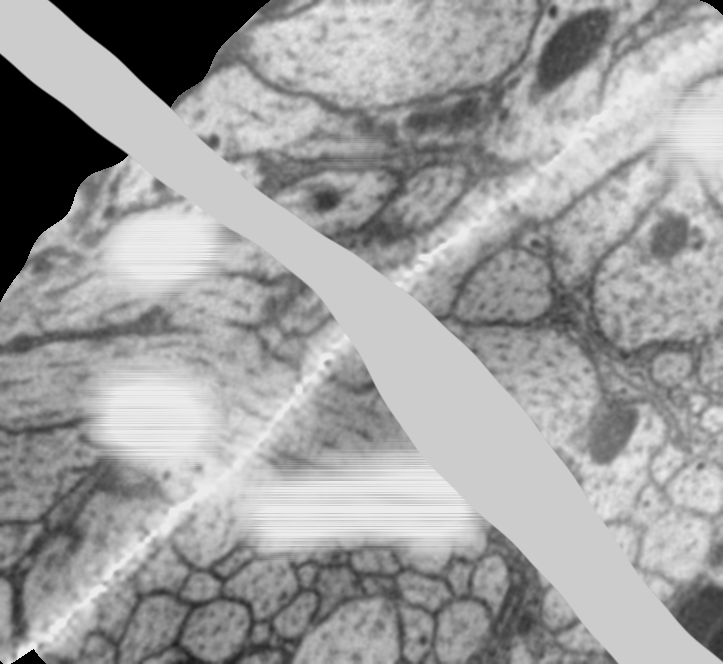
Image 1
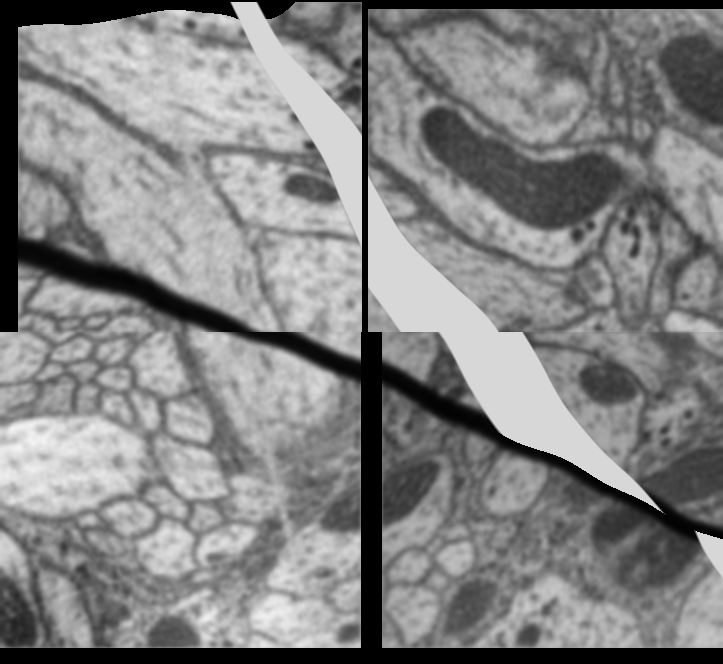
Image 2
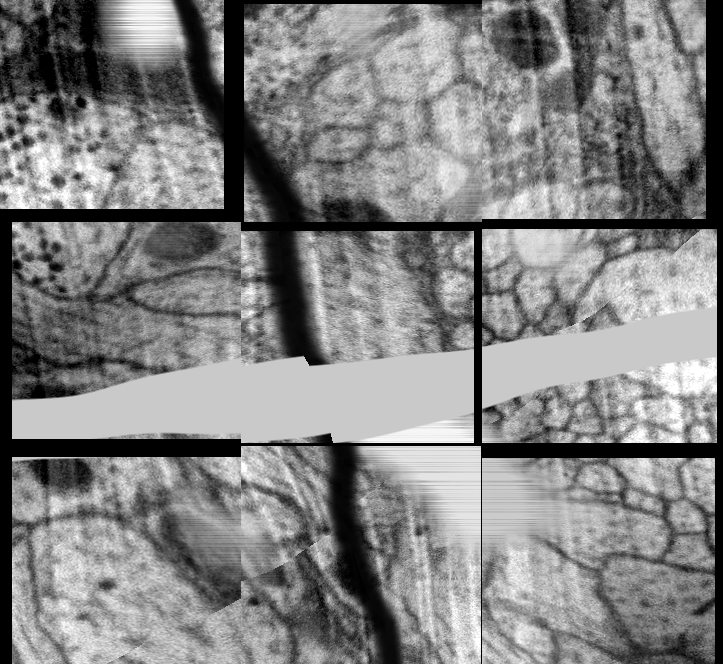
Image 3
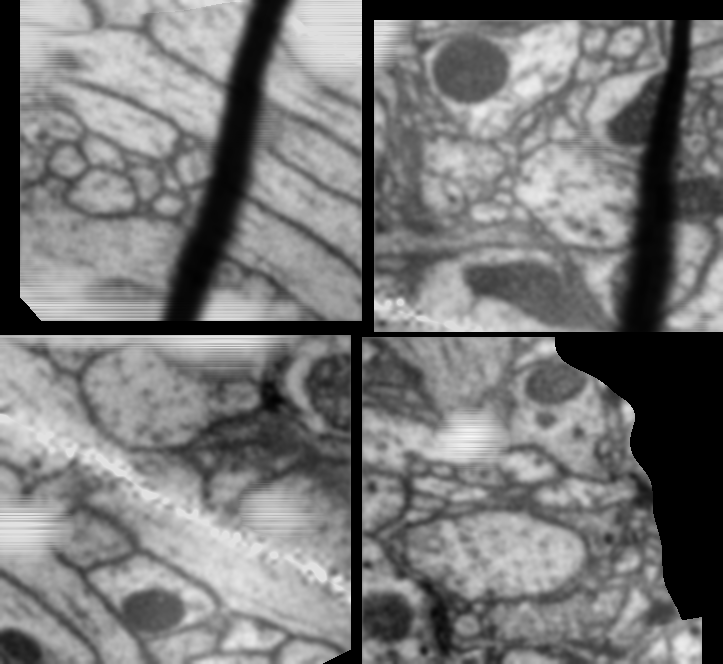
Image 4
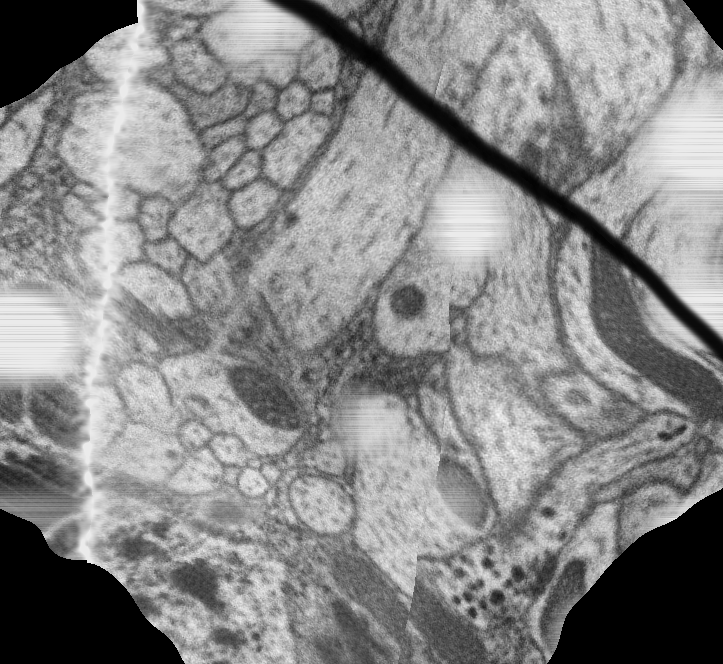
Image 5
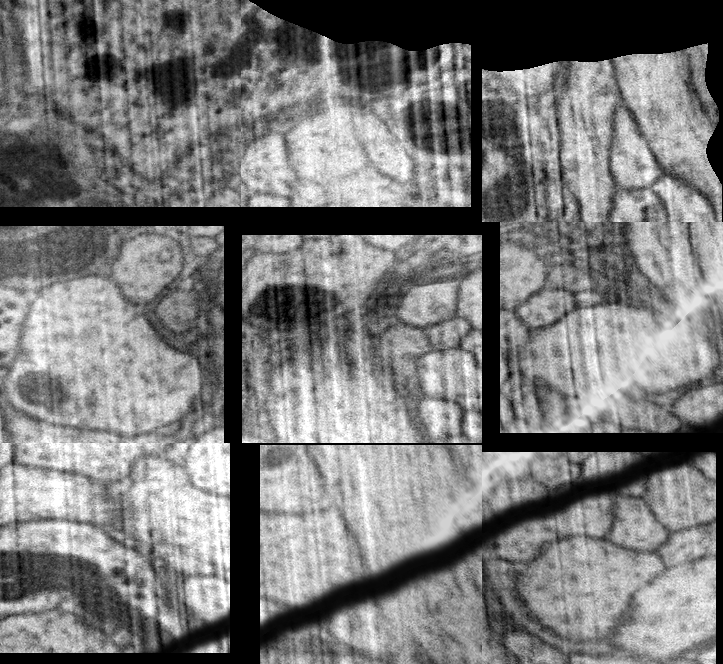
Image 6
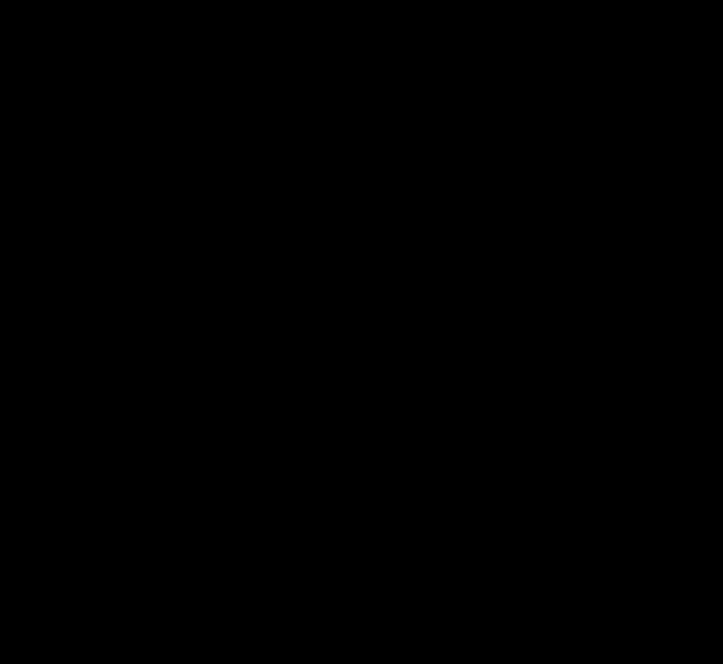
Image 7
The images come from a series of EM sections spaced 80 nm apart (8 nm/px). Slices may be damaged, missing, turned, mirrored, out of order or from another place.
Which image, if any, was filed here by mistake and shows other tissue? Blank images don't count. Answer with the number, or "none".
4

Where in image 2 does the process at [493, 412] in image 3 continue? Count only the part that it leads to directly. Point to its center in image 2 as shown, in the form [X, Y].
[155, 363]

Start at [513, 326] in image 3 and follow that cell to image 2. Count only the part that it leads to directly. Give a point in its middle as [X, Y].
[195, 473]

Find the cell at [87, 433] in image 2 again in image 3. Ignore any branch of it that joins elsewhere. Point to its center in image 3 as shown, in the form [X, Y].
[690, 284]

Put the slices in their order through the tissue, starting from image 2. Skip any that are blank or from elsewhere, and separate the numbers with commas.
2, 5, 6, 1, 3

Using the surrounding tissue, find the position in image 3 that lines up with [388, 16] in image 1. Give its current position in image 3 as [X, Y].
[175, 653]

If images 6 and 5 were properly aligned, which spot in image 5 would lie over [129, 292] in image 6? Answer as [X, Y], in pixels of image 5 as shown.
[344, 507]

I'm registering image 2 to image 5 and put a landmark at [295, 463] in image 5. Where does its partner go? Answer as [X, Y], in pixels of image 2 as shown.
[462, 494]

